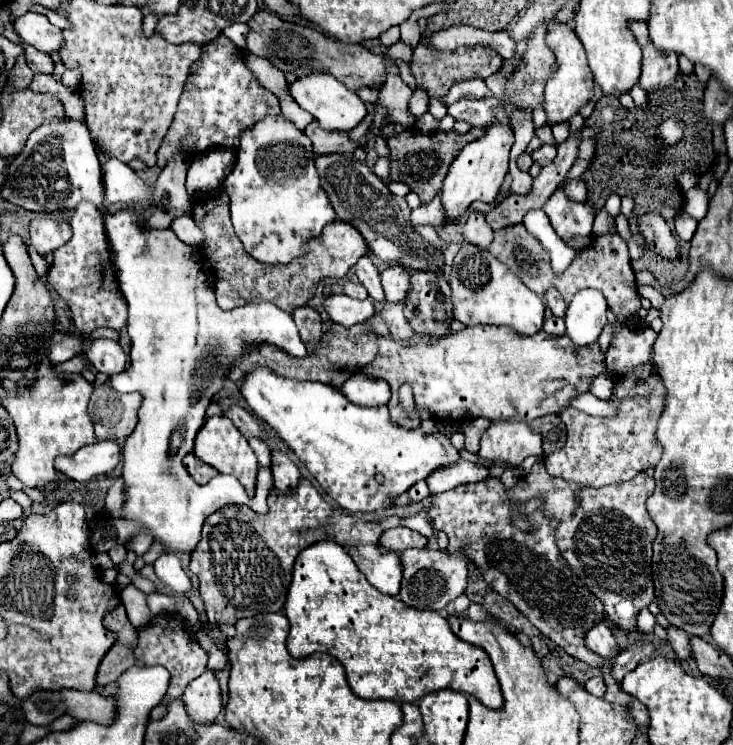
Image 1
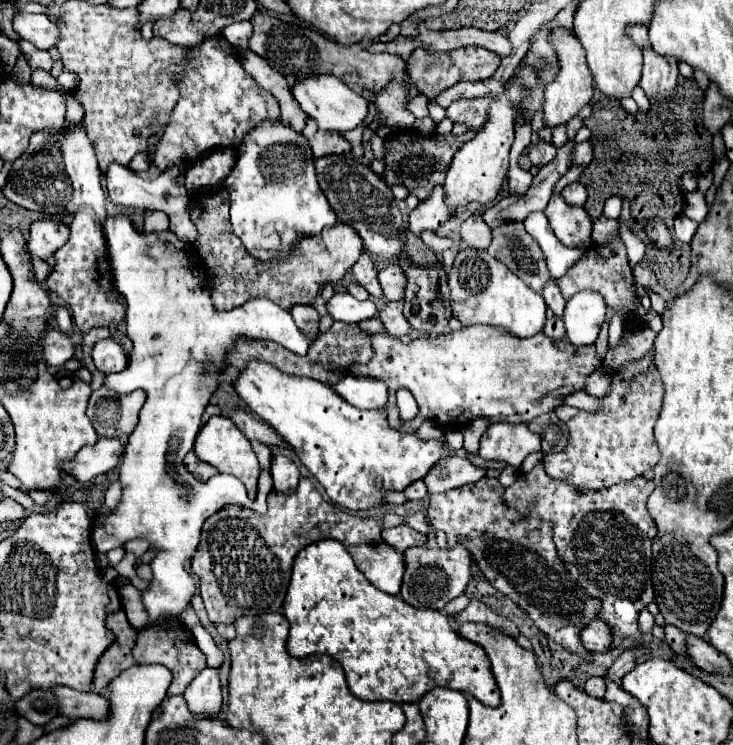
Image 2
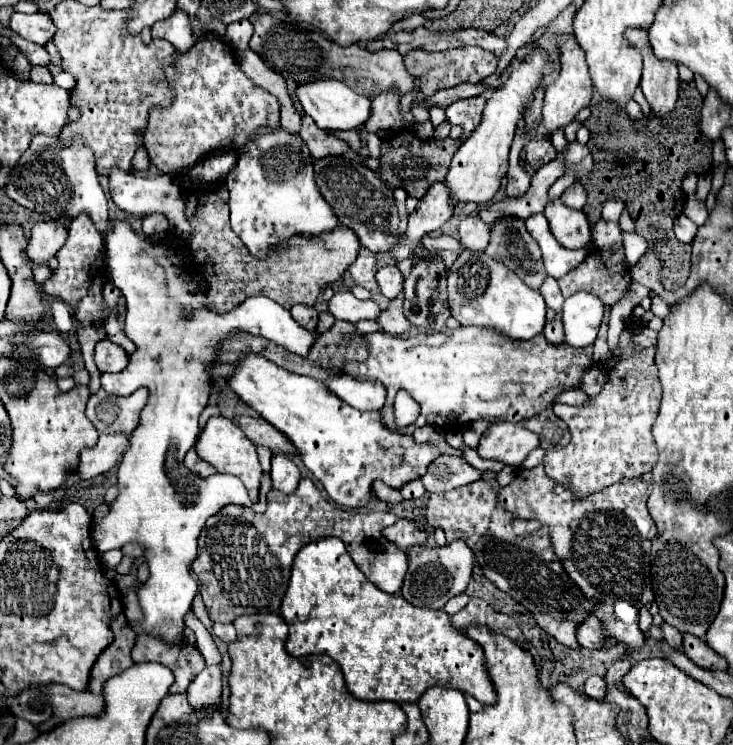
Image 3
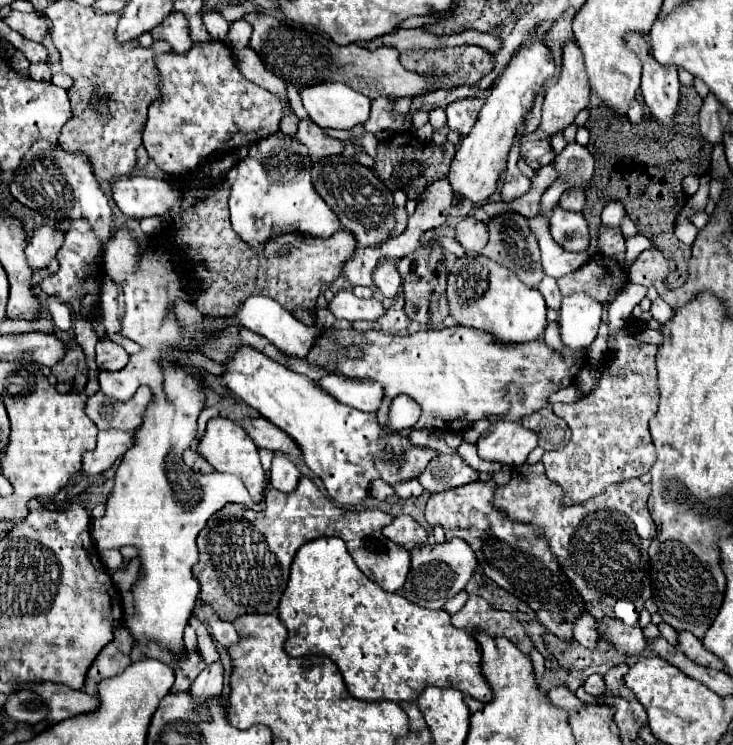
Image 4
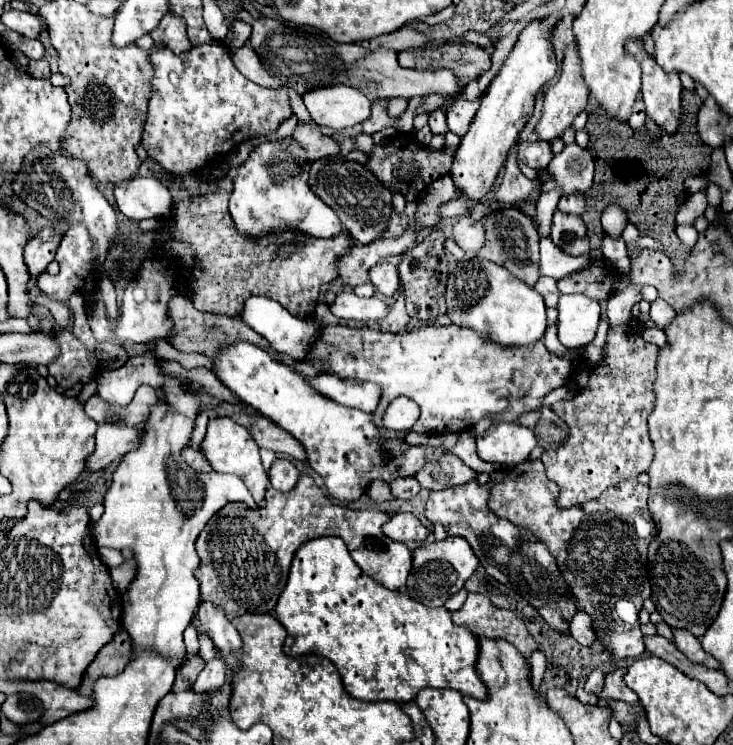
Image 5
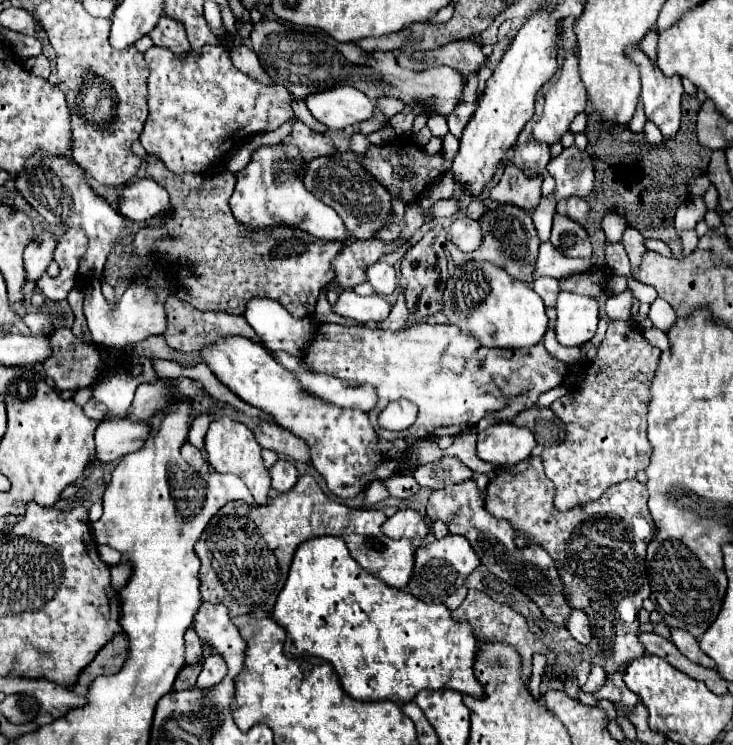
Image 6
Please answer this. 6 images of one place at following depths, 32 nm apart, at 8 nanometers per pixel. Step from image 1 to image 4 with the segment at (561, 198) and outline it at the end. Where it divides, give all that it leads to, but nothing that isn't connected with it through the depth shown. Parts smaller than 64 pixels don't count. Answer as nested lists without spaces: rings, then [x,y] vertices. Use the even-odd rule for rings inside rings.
[[[554,208],[550,212],[550,230],[556,244],[560,244],[568,252],[584,252],[588,250],[588,226],[582,214],[564,212],[562,208]]]

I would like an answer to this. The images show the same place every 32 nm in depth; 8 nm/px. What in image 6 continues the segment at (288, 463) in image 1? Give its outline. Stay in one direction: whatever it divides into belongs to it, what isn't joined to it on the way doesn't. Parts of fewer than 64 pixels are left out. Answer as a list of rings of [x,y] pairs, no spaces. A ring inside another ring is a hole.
[[[278,458],[278,462],[270,468],[270,476],[272,476],[272,488],[276,488],[278,492],[288,492],[298,480],[298,470],[290,460]]]

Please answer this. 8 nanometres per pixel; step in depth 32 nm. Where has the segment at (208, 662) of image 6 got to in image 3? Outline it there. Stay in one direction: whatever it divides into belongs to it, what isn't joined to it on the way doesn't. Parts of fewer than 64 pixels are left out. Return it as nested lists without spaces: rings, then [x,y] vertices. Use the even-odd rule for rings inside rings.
[[[220,664],[206,666],[186,690],[188,702],[196,710],[204,706],[220,704],[220,694],[222,694],[222,666]]]

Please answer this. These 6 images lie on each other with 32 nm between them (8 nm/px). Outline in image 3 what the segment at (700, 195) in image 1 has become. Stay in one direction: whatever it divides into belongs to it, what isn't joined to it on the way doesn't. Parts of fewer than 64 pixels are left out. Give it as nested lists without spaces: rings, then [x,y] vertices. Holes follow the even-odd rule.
[[[688,196],[688,202],[686,202],[686,216],[696,224],[696,226],[702,226],[704,220],[708,220],[708,212],[706,212],[706,206],[698,204],[696,202],[696,196]]]

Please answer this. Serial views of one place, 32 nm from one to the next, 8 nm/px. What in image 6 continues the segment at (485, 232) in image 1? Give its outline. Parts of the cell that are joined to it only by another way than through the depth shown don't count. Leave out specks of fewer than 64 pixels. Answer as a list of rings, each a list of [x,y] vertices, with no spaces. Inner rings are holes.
[[[466,216],[454,220],[448,232],[448,240],[462,252],[472,252],[480,246],[480,224]]]

